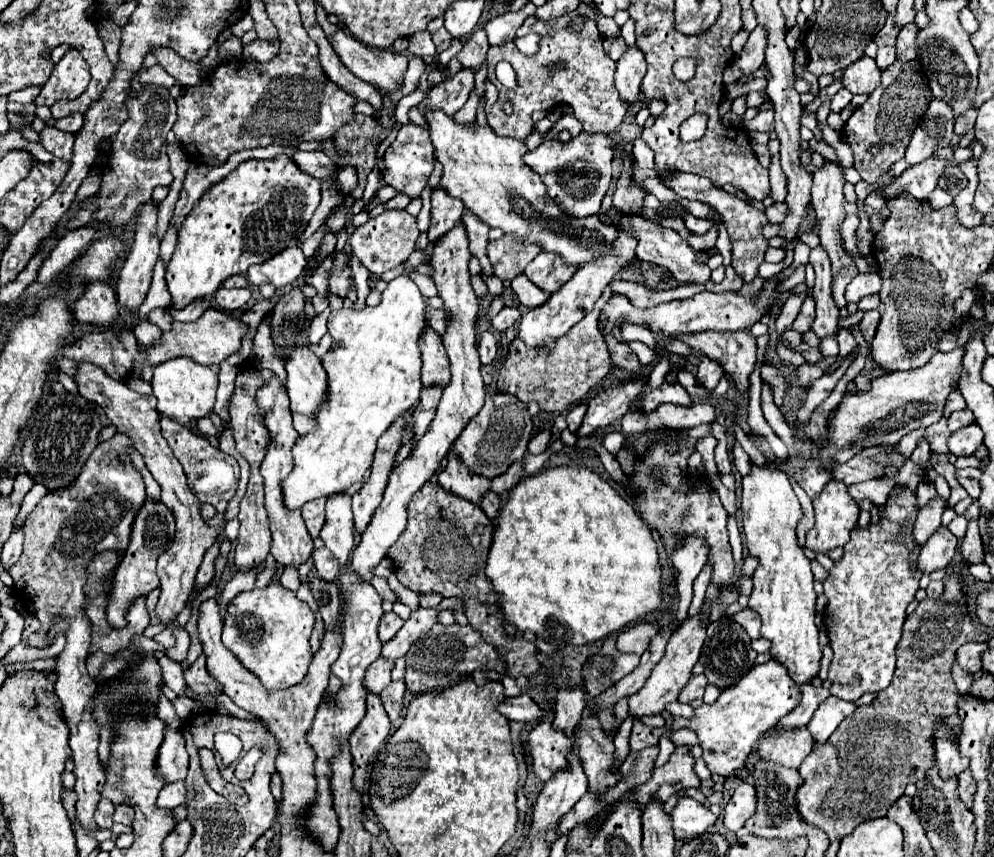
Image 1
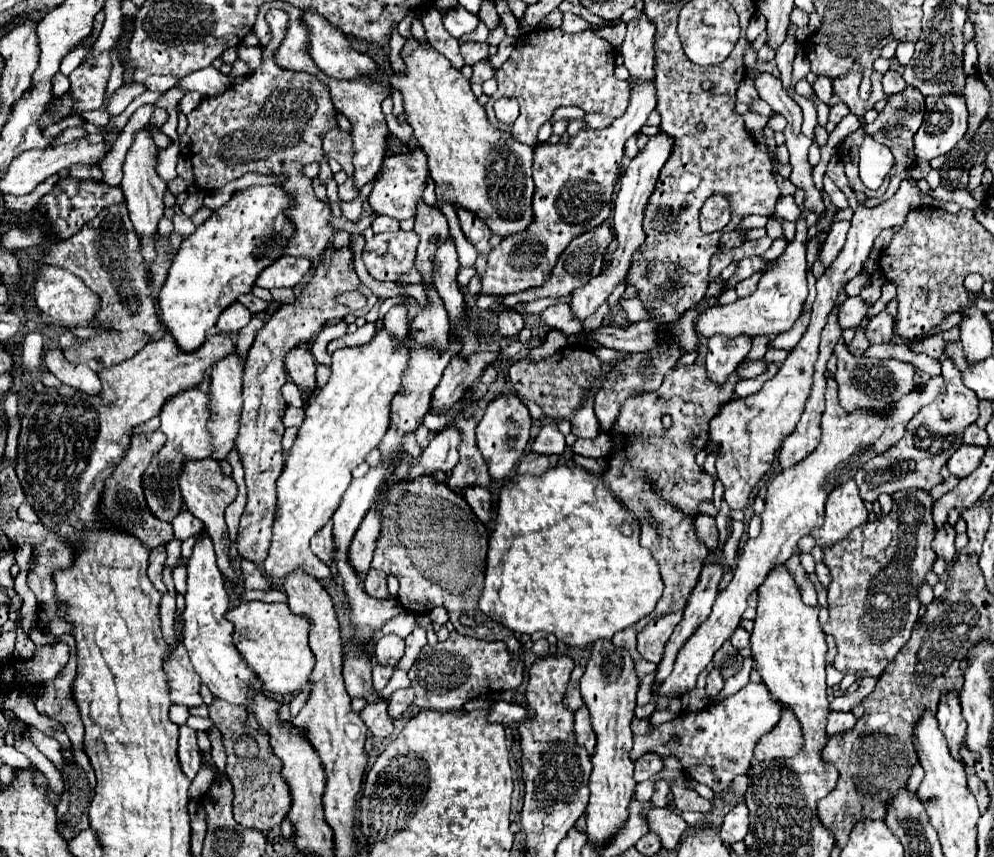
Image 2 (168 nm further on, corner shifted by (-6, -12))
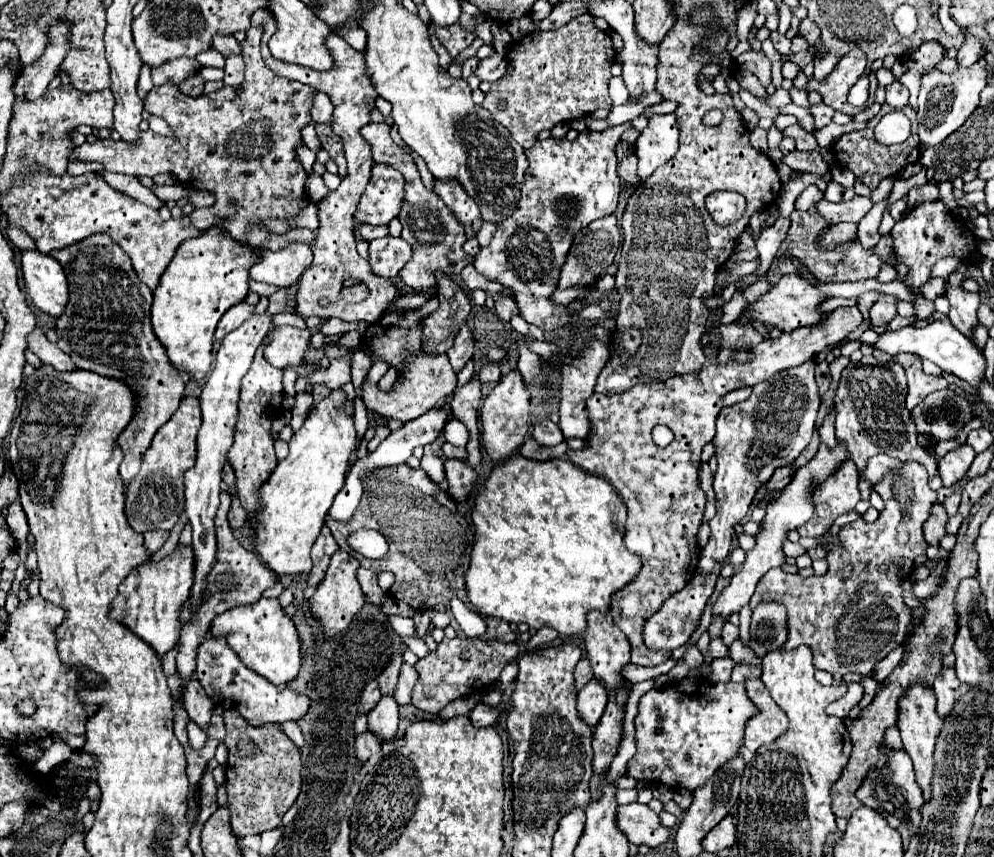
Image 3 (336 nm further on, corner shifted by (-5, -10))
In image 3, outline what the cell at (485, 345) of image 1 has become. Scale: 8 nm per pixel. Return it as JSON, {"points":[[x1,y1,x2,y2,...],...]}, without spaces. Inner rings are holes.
{"points":[[485,363,479,371,479,377,483,383,497,383,501,379,501,369,497,363]]}

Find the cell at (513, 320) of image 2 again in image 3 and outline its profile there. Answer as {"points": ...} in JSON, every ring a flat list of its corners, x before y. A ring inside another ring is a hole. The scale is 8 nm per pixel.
{"points":[[507,291,497,293,495,311,503,321,509,321,513,315,517,315,517,305,515,305,515,299,511,297,511,293,507,293]]}

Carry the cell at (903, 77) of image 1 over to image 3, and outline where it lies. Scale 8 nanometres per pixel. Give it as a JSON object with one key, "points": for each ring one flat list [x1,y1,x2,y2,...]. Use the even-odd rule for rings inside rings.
{"points":[[883,105,881,111,867,123,867,127,865,127,863,131,843,133,843,135,835,141,835,145,831,147,837,163,843,165,843,167,847,167,849,171,853,171,855,177,861,179,869,189,875,189,881,180,886,177,895,176,904,168,904,166,898,165,898,159,911,159,911,163,915,163,915,161,919,159,919,139,917,139,917,119,915,119,915,111,913,111,909,105,903,107,903,113,905,113,905,115,909,117,909,121,911,121,911,135,909,135,909,139,907,139,905,143,901,143,901,145,889,145,889,147,877,143,877,139,875,139,875,135,873,135,875,125,879,123,879,119,881,119,885,113,891,113,891,107,889,107,889,105]]}

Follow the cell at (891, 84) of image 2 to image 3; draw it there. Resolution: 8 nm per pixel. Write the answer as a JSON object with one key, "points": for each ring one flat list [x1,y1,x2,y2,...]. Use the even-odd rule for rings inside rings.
{"points":[[899,81,887,85,885,91,887,91,887,105,891,105,891,107,895,107,895,109,901,109,901,107,907,105,909,91,907,91,907,87,901,85]]}

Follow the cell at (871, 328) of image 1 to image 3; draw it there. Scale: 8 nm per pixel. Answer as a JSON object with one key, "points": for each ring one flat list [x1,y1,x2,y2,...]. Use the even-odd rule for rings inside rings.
{"points":[[881,295,877,303,869,311,871,315,871,325,877,327,881,323,889,323,897,315,897,297,893,295]]}

